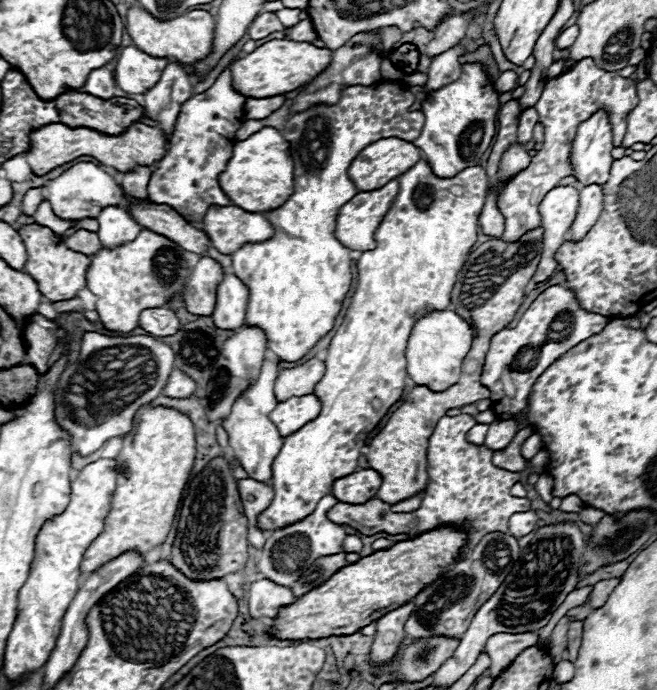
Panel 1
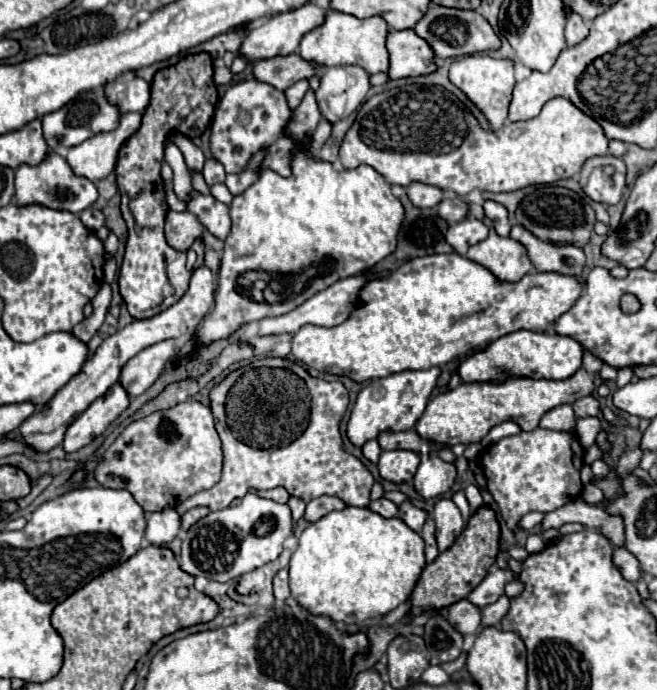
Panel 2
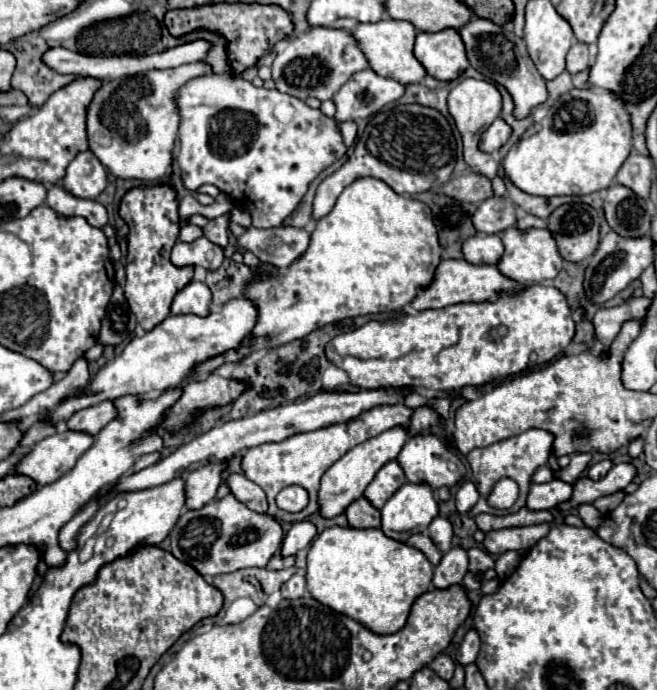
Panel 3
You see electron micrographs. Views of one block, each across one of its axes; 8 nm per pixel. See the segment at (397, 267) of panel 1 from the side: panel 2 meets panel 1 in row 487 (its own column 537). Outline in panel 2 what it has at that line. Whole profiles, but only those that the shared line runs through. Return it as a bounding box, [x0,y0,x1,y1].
[292,252,582,382]

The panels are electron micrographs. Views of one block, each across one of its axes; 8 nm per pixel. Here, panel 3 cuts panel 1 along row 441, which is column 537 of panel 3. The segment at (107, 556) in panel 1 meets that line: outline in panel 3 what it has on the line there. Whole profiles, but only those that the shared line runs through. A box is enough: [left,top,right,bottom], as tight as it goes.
[504,88,632,196]

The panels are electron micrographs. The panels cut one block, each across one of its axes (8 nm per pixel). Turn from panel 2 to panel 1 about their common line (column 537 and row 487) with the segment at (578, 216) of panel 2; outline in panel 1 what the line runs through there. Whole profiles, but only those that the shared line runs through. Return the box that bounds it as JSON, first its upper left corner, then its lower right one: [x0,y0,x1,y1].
[170,458,248,580]

